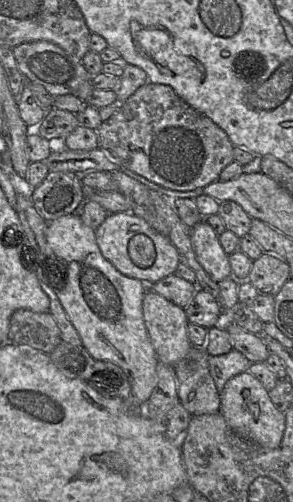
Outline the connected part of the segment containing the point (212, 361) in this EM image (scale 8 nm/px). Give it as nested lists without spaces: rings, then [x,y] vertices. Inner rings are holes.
[[[235,349],[226,354],[209,356],[208,363],[210,375],[219,394],[229,379],[247,371],[252,364],[241,352]]]

